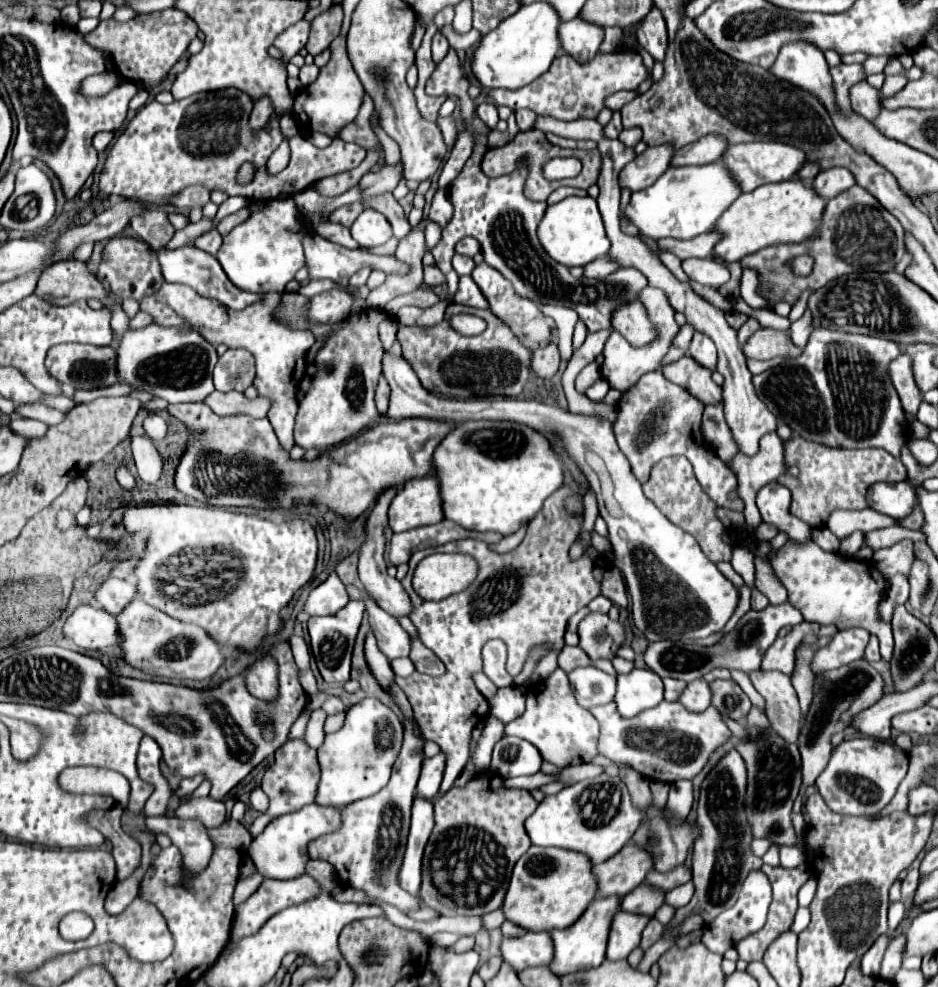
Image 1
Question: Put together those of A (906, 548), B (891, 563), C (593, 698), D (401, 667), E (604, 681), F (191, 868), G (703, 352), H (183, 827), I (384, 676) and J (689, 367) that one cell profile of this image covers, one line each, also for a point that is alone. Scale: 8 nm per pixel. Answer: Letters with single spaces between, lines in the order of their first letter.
A B
C E
D
F H
G
I
J

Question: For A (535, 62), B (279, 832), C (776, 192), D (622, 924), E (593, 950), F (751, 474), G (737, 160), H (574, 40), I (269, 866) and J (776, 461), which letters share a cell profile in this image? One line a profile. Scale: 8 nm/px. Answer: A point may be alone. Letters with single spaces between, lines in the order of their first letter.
A
B I
C
D
E
F J
G
H

